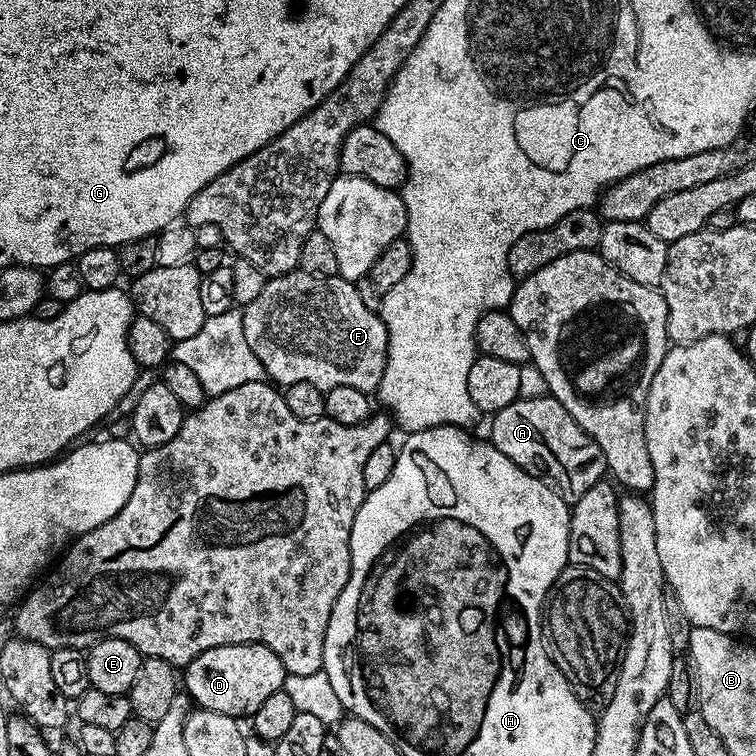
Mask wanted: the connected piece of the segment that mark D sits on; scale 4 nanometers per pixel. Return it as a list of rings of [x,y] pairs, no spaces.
[[[235,644],[218,646],[198,654],[182,672],[182,688],[197,709],[205,708],[218,714],[250,718],[270,698],[281,691],[285,670],[278,654],[261,644]]]

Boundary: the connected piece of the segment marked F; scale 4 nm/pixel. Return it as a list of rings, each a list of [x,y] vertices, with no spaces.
[[[299,270],[287,272],[281,276],[265,279],[262,286],[262,294],[258,294],[258,298],[254,298],[254,302],[243,305],[242,313],[244,315],[246,341],[249,342],[254,354],[258,356],[259,362],[264,367],[265,377],[269,381],[275,382],[280,386],[287,386],[294,382],[310,382],[310,386],[318,386],[324,392],[328,392],[331,388],[337,388],[338,386],[354,386],[354,390],[362,390],[369,394],[375,393],[379,389],[382,382],[382,374],[386,370],[388,331],[382,322],[379,312],[370,310],[363,304],[362,298],[358,298],[358,290],[353,281],[344,280],[339,274],[335,276],[315,276],[309,272]]]

